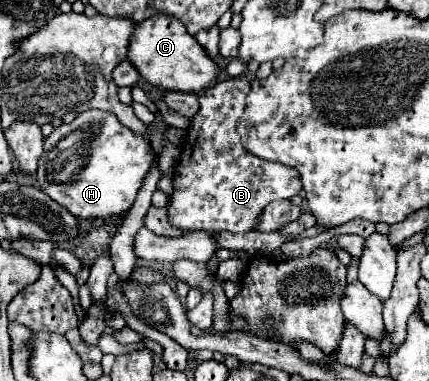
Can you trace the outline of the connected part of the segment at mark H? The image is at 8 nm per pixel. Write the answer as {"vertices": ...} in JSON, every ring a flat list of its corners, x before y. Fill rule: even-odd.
{"vertices":[[89,110,45,138,37,182,45,194,77,218,109,218,133,206,153,164,155,152,149,138,123,126,111,112]]}

